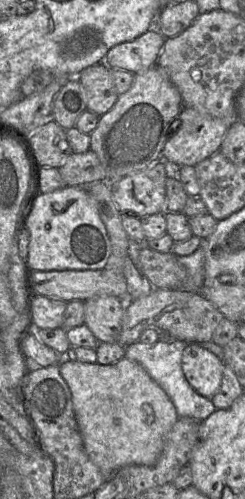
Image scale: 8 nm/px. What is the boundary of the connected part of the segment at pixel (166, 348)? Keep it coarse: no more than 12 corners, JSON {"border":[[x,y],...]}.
{"border":[[137,341],[125,357],[167,393],[178,417],[197,421],[215,410],[185,378],[188,342]]}

